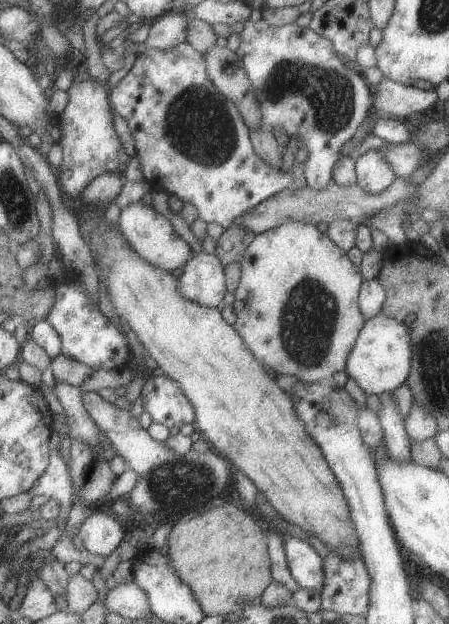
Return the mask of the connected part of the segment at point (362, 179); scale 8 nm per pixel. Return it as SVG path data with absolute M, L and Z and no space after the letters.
M367 150L355 161L357 185L367 193L378 194L395 179L395 174L378 150Z

